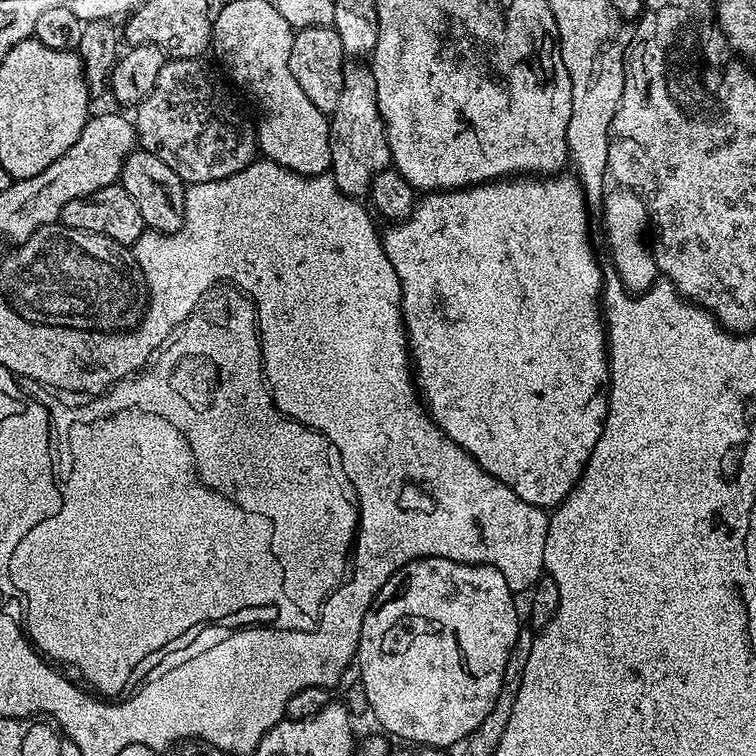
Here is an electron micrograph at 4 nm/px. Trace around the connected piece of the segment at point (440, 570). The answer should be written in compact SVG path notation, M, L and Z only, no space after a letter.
M427 556L418 558L402 570L398 570L382 586L382 590L374 598L366 618L362 618L362 634L356 647L355 667L360 667L360 678L358 685L366 692L363 703L370 711L376 715L376 720L381 724L383 731L389 737L397 736L400 740L413 740L413 745L425 748L451 749L451 744L459 745L468 739L474 730L478 730L478 725L490 710L494 710L494 702L498 698L499 687L502 686L503 671L506 669L507 659L510 658L511 648L518 638L519 630L522 627L520 616L516 613L517 597L510 590L506 578L497 568L491 568L489 564L459 564L450 558L438 558L437 556Z

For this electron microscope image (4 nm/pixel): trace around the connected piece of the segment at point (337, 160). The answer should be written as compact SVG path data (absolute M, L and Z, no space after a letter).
M352 62L344 69L344 89L338 106L328 121L330 134L330 175L342 194L353 198L364 198L372 179L382 169L389 167L391 156L388 139L384 133L384 120L380 117L376 101L376 83L371 67L364 62Z

